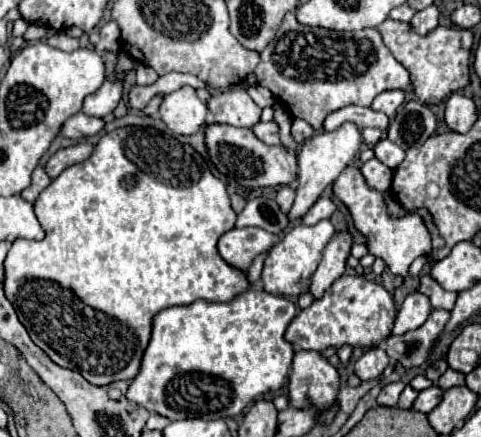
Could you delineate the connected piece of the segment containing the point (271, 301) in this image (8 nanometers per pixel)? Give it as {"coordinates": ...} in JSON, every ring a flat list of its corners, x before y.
{"coordinates":[[255,288,239,294,233,302,195,300,187,306,165,308,153,320,151,342,143,354,141,370,127,390,127,398,147,410,151,410,153,404,153,408,169,420,233,418,255,398,277,392,285,384,295,354,291,342,285,340,285,330,295,314,295,304,285,296]]}

